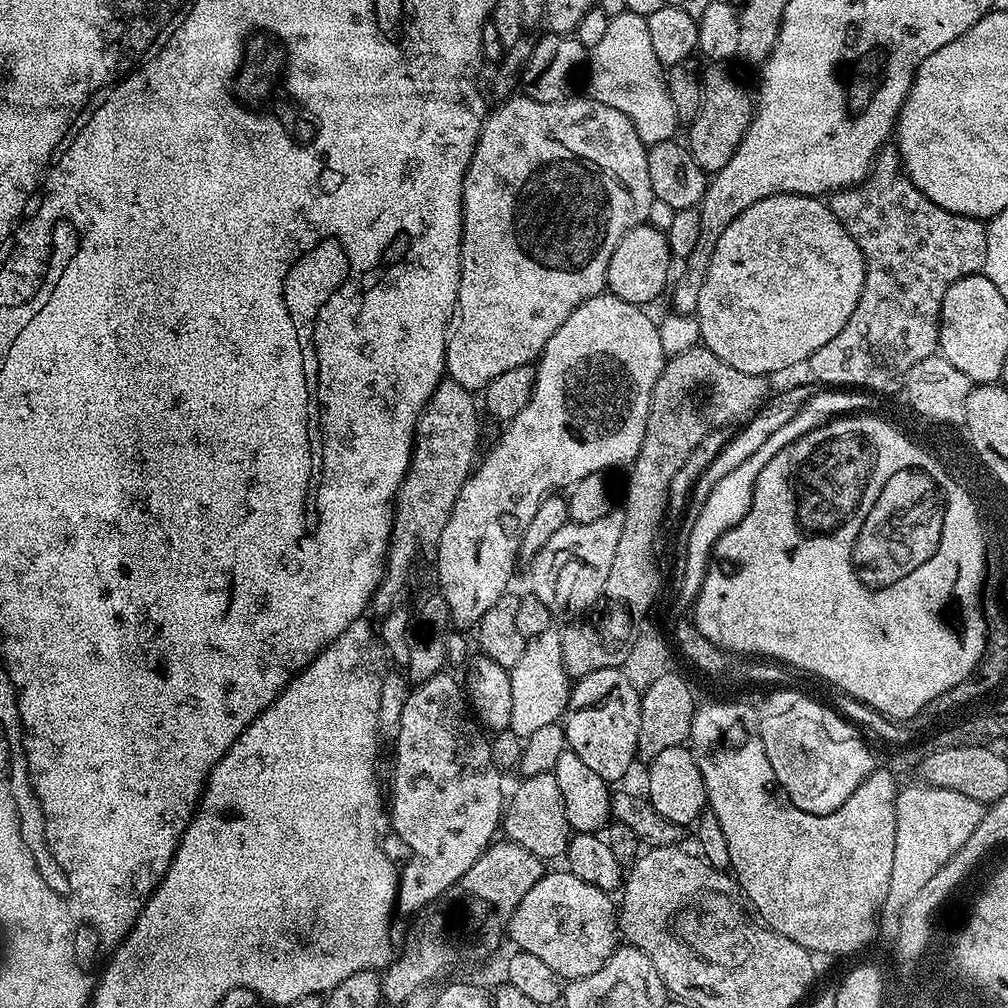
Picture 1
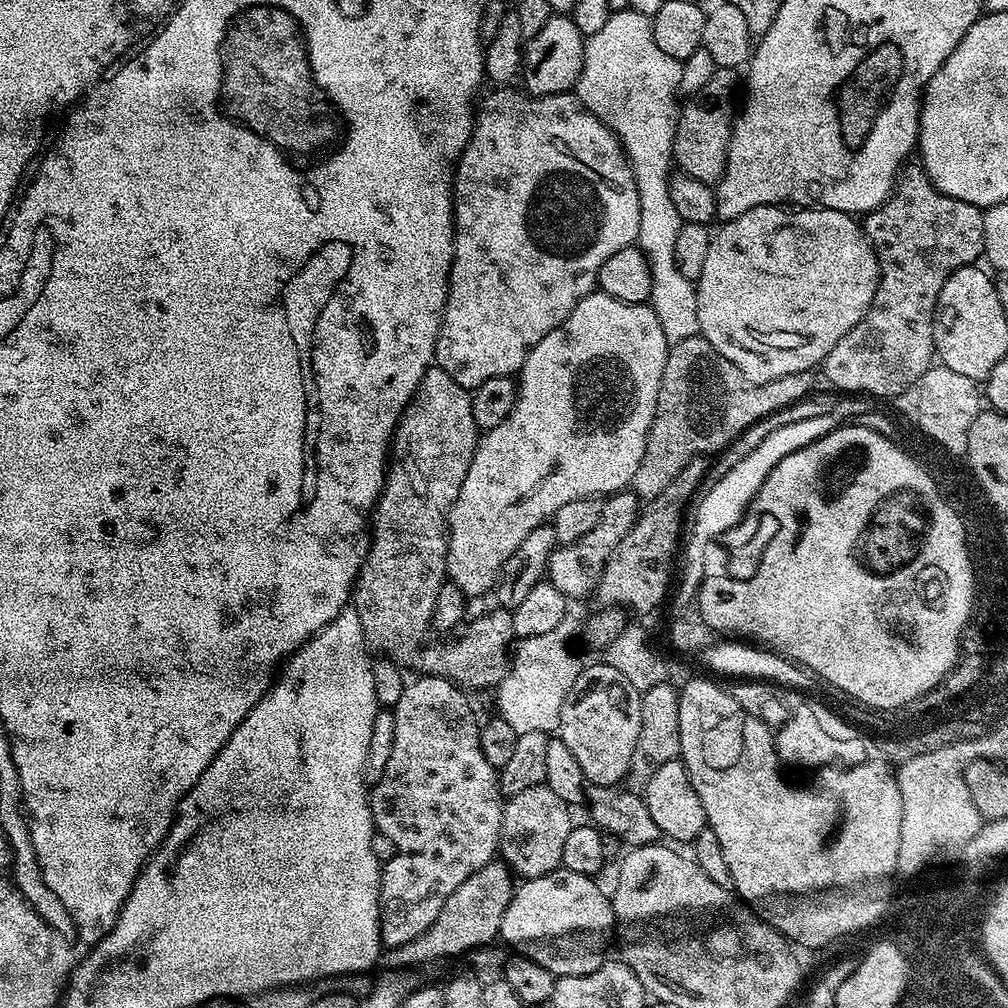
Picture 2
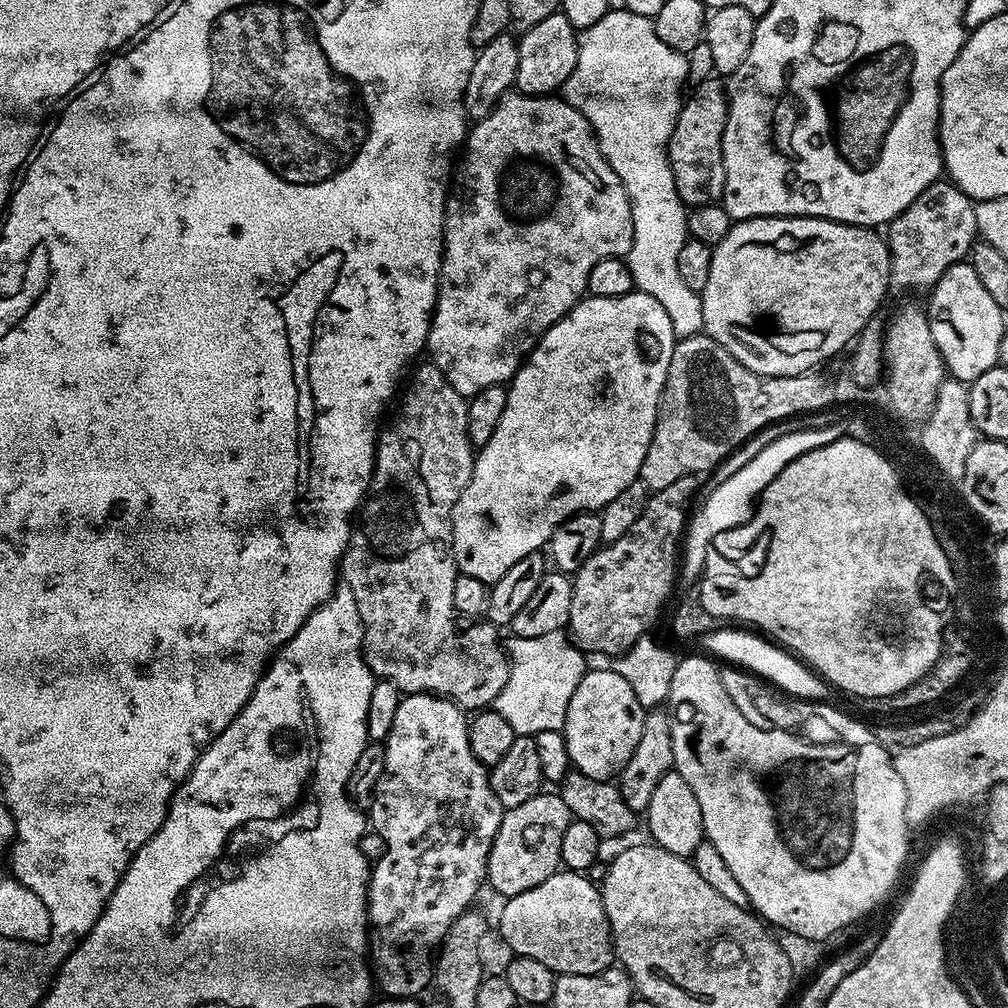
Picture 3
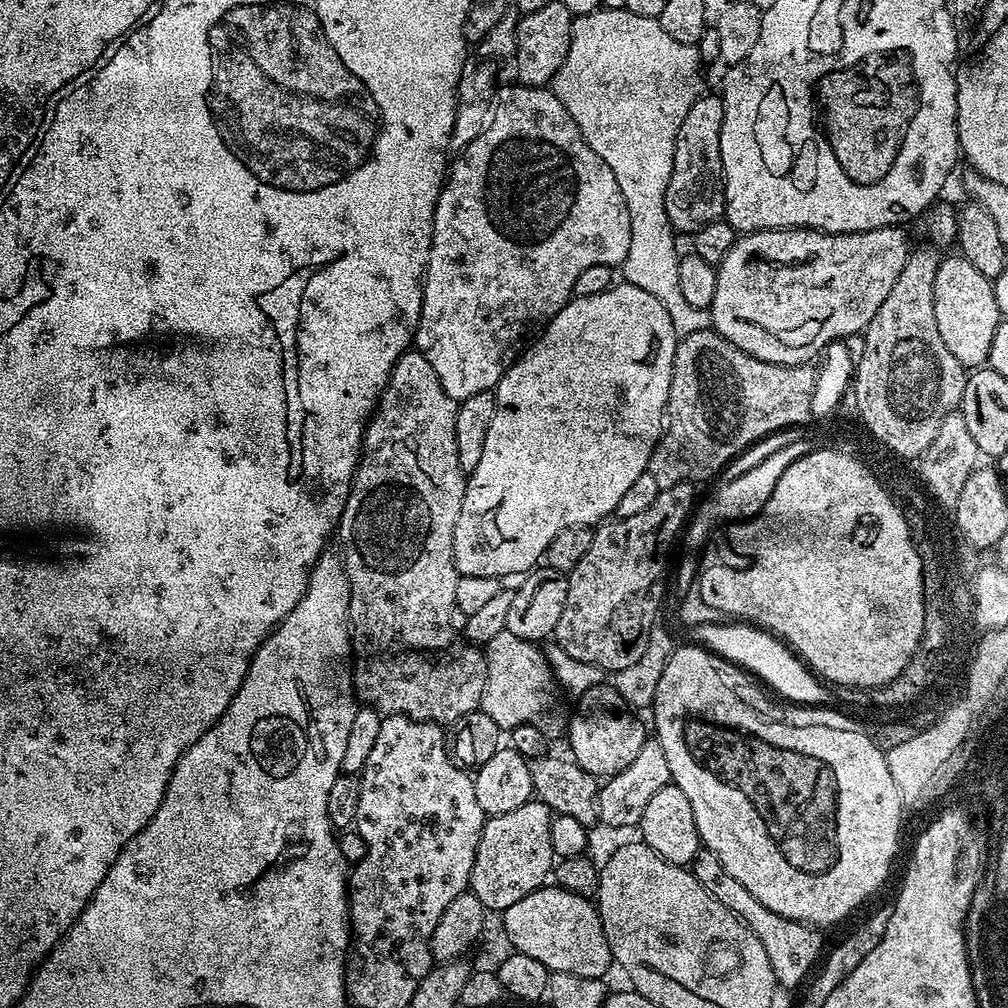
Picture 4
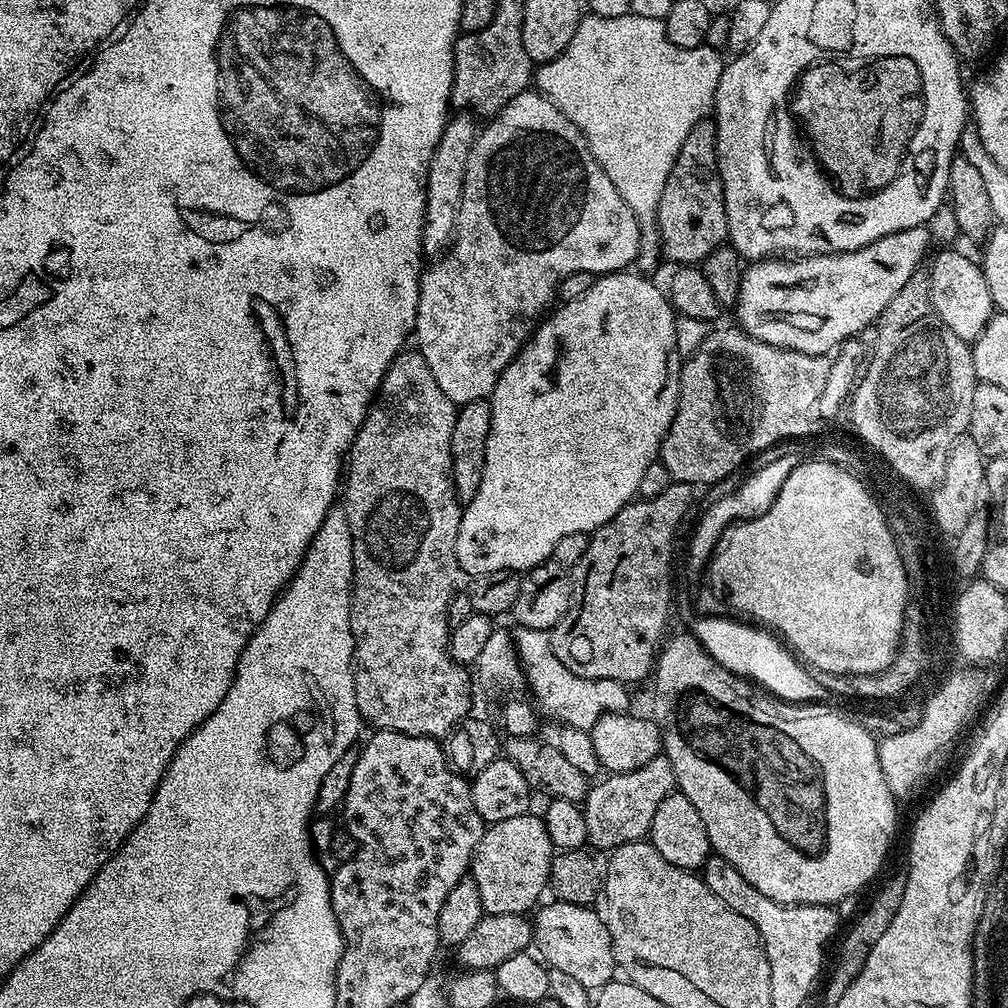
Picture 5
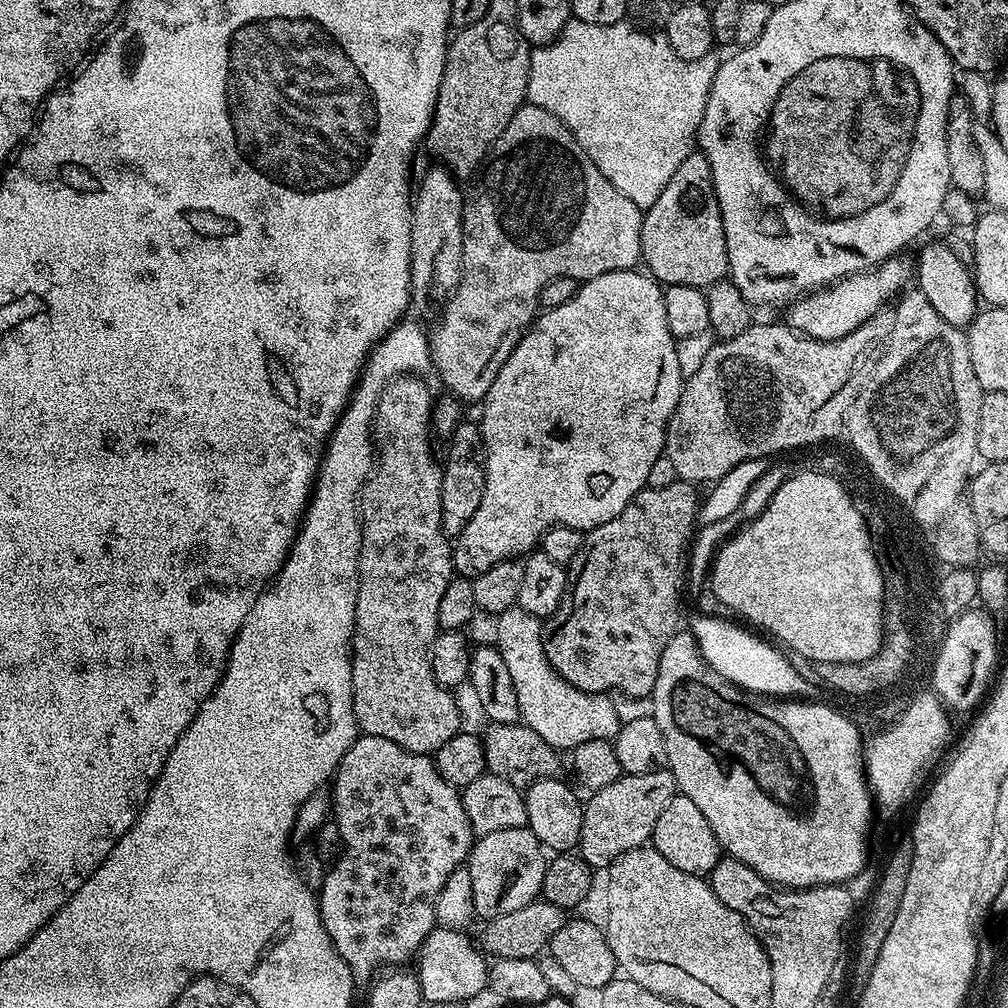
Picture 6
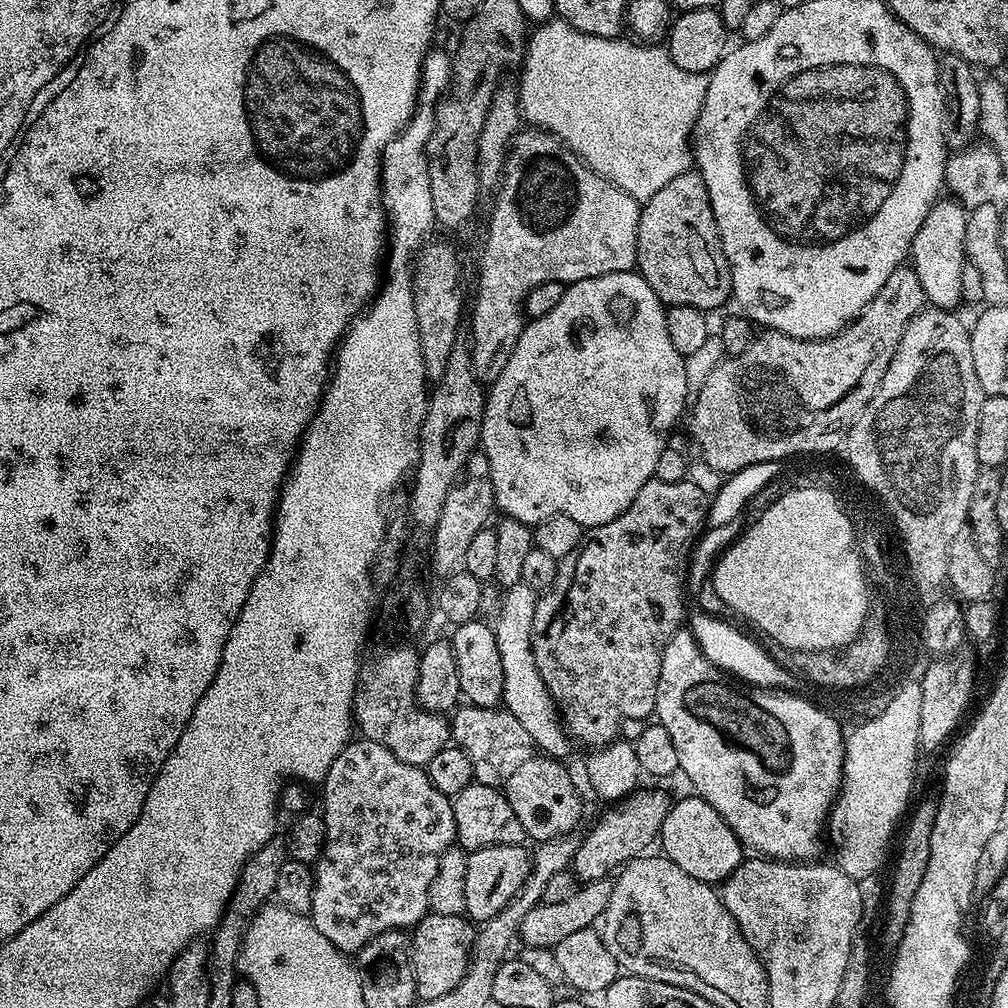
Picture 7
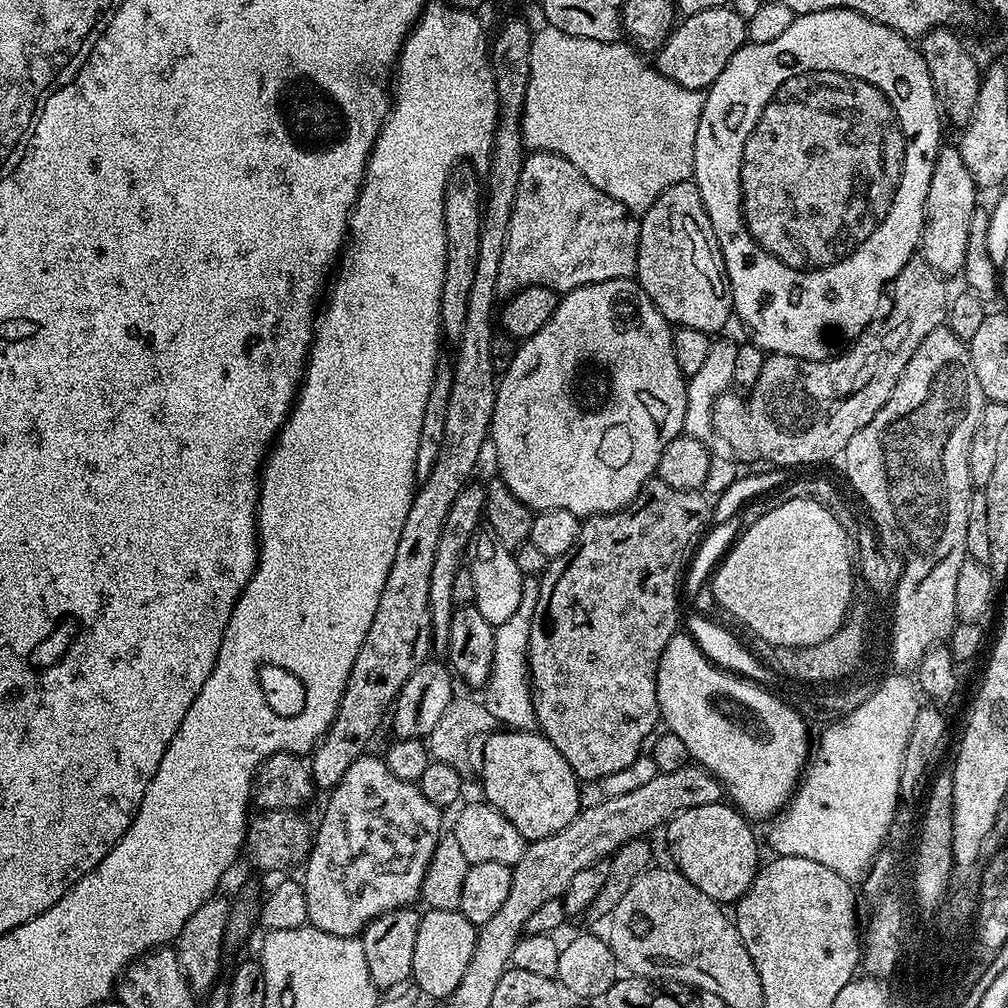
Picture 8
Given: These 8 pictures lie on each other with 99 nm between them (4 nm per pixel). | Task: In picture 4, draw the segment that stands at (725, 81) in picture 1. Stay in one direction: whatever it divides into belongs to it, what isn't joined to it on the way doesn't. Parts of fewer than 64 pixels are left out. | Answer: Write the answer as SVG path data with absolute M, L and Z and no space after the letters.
M719 95L696 97L690 106L682 126L678 126L678 138L674 142L674 166L670 174L670 186L666 186L666 214L677 233L695 234L708 224L721 219L724 215L724 171L722 170L722 122L724 121L724 101Z

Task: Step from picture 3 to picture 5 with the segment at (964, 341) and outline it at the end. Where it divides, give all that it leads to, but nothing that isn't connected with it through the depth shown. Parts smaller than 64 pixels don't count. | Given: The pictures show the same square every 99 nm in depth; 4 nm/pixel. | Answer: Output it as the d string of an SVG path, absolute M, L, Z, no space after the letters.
M940 250L932 260L932 269L926 272L934 310L945 326L958 334L958 338L975 342L994 315L990 286L986 286L984 269L977 261L975 264L970 257L960 252L948 251L952 250Z

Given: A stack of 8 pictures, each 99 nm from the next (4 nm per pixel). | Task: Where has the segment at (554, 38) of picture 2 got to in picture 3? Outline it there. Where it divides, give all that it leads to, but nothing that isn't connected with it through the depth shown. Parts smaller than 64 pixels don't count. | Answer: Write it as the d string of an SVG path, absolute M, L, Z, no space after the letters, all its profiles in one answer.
M557 11L539 22L530 30L526 30L518 40L518 74L515 87L526 96L551 96L563 89L565 82L574 74L574 62L578 62L578 30L570 26L563 12Z

